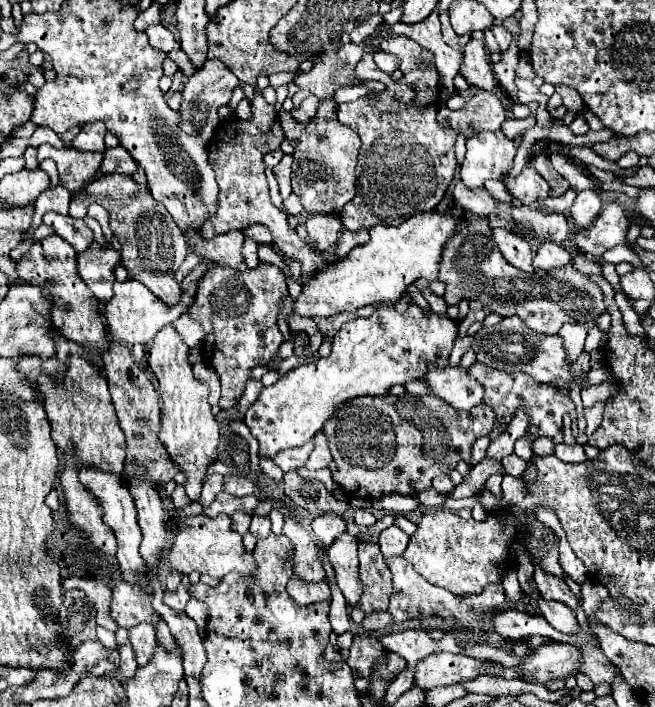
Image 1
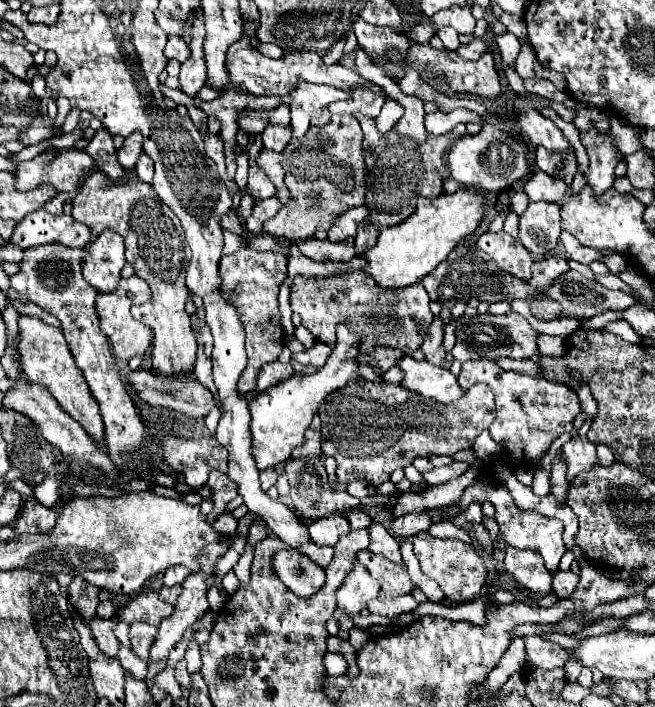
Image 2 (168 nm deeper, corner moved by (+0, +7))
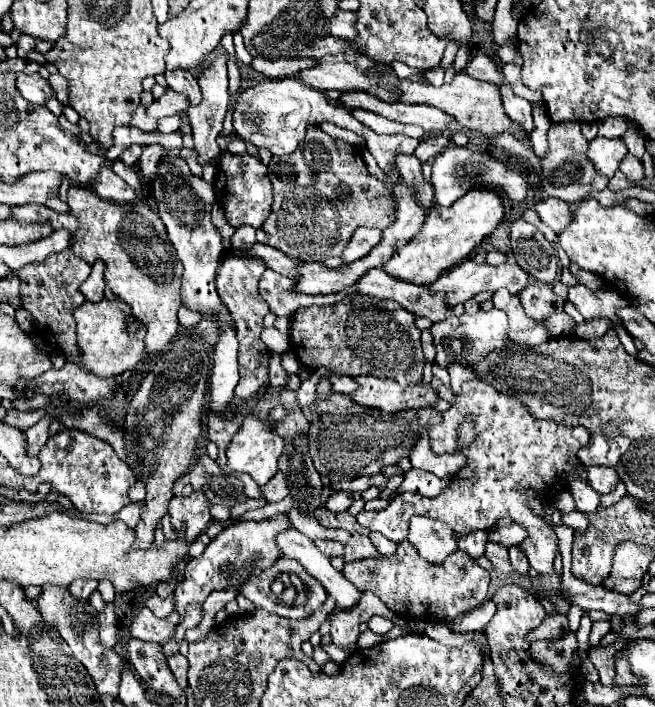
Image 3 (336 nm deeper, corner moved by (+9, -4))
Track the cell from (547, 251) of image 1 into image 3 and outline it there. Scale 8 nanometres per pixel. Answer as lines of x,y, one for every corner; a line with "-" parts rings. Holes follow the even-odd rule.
529,284
519,294
519,300
525,314
535,322
545,322
557,310
563,312
563,304
565,304
565,300
555,296
551,286
547,284

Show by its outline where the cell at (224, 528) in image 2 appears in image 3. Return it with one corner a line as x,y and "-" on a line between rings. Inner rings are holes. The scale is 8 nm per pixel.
207,534
199,536
199,538
191,544
191,548
189,548
189,556
191,556
191,558
201,556
201,554
203,554
203,550
207,548
207,544
209,544
209,542
211,542
211,540
209,540
209,536
207,536

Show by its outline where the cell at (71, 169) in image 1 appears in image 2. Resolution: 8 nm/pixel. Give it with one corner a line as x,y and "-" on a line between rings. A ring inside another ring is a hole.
58,149
56,157
40,153
30,161
18,165
16,187
32,189
42,183
52,185
56,191
78,193
78,183
94,167
92,157
80,149

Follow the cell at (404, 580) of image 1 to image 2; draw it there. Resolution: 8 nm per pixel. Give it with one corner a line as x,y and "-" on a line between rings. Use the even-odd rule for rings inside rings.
372,523
370,525
370,545
368,545
368,551
382,553
386,559
390,559
396,565
404,563
402,555
400,555
398,541
380,523

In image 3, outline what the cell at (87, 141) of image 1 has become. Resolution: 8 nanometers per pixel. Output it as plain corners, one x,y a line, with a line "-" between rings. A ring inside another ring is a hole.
101,168
101,176
93,184
93,192
99,198
117,204
129,204
137,198
135,190
123,178
119,178
111,168

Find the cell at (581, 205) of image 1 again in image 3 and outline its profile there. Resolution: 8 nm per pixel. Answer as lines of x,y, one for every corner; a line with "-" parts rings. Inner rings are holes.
601,138
589,142
589,158
595,164
597,172
605,174
607,178
613,178
613,174
619,170
621,158
627,154
625,142
621,138

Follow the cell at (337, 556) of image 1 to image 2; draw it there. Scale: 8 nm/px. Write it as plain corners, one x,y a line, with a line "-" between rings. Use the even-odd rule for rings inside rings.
356,561
352,567
352,573
344,579
344,585
338,589
338,607
346,613
360,613
360,609
366,607
366,603
374,597
378,597
380,583
370,577
370,573

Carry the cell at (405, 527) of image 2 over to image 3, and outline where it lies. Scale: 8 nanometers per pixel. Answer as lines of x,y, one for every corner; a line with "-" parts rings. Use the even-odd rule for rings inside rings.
425,516
411,518
407,540
413,542
419,554
433,564
441,564
451,552
459,550
459,534
455,534
449,524

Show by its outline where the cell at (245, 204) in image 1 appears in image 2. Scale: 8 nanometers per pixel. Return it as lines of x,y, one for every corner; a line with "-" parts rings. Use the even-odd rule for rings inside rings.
348,269
348,273
340,273
340,277
324,279
308,279
298,275
290,291
290,303
292,311
302,317
302,325
316,337
316,341
326,345
336,343
336,325
340,321
350,321
350,329
362,335
362,353
370,353
374,347
386,345
402,349
408,355
422,343
422,337
418,335
418,323
430,325
434,317
428,307
430,297
420,283
410,285
402,291
384,291
364,271
354,269

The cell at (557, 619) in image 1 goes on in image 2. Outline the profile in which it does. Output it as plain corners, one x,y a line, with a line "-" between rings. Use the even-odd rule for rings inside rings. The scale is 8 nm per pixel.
508,547
504,569
526,591
536,595
552,595
552,573
548,573
542,557
536,551

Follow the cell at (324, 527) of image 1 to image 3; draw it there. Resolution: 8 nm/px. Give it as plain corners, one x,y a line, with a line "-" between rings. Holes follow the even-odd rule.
315,540
315,546
329,558
333,556
343,556
343,544
341,542
333,542
333,540

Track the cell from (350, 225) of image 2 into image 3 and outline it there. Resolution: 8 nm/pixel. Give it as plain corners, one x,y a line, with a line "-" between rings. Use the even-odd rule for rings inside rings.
357,228
349,246
345,248
343,252
343,262
349,264
349,262
355,262
355,260
361,260
363,256
367,256
367,252
371,252
371,248
375,244
379,244
381,240
381,230
377,228

